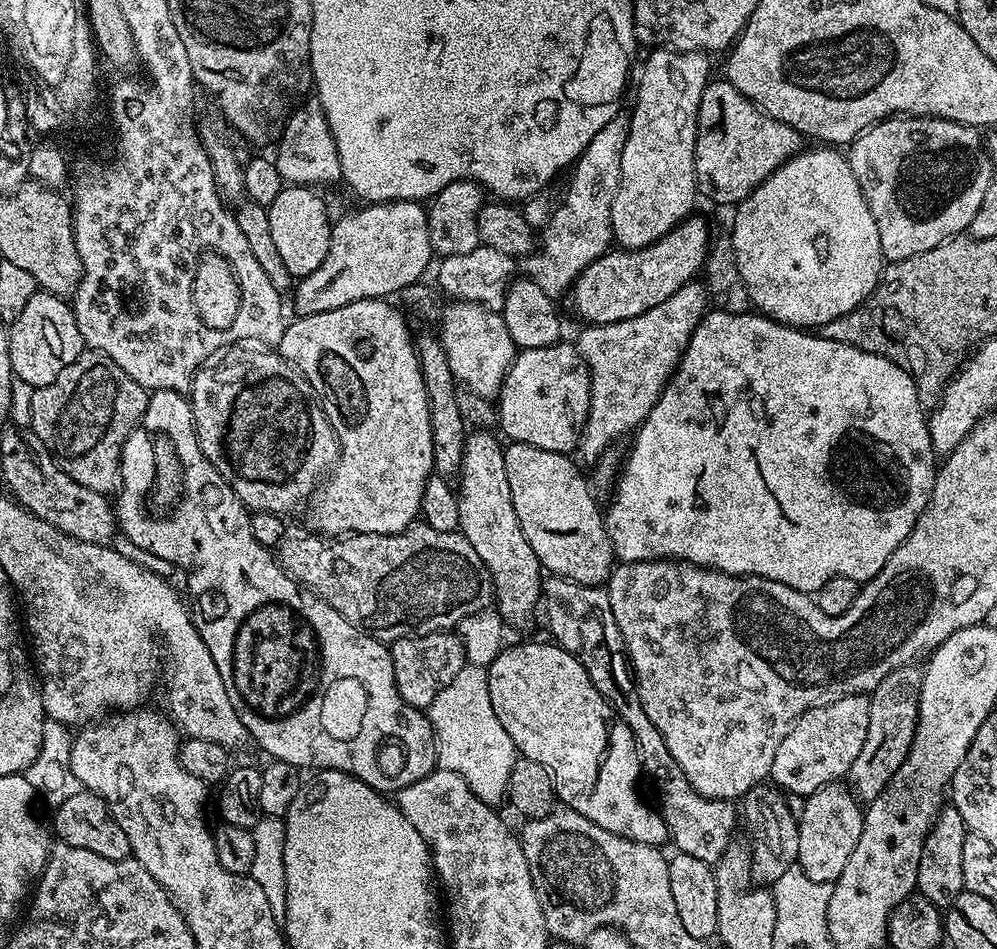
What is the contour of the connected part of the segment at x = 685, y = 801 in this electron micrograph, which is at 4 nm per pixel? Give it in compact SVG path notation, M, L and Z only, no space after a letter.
M549 575L542 584L542 595L538 605L539 611L544 612L544 624L548 627L551 639L561 648L578 658L598 694L606 698L608 705L613 708L620 720L626 724L630 734L636 743L636 753L640 756L640 767L645 777L652 779L652 784L656 787L656 796L660 799L658 811L660 817L666 822L668 827L668 840L673 844L676 852L690 854L690 858L702 858L702 862L715 866L722 854L734 843L732 831L738 828L738 808L731 800L711 800L702 794L698 794L690 786L690 782L682 774L682 766L674 762L674 754L666 750L666 742L662 742L662 734L654 730L654 722L646 715L646 710L642 710L642 702L636 693L636 682L630 671L630 665L626 659L624 651L624 639L618 630L618 622L614 622L614 610L610 610L610 598L607 587L594 584L575 584L569 580L563 580L560 576Z

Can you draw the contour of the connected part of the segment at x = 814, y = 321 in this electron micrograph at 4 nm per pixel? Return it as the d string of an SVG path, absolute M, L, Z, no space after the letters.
M812 146L792 156L766 182L735 205L732 245L738 274L746 286L751 307L789 328L816 330L842 314L850 314L876 289L886 261L878 242L878 226L870 206L850 170L847 155L832 146Z

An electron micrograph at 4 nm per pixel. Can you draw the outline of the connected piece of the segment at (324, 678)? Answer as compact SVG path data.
M165 388L153 391L148 398L148 405L144 411L142 421L143 427L148 427L152 434L159 434L166 437L174 446L176 457L180 463L180 469L184 475L184 486L182 489L182 499L175 505L171 513L172 520L157 518L152 524L119 524L118 532L122 537L125 536L136 548L141 548L144 552L149 552L152 556L157 556L160 560L173 560L176 564L181 564L184 568L189 568L188 572L188 592L196 599L194 604L194 619L196 629L206 642L210 650L210 658L214 658L214 666L218 666L218 674L222 674L222 682L226 686L226 694L230 698L230 706L234 706L236 717L242 722L242 726L247 730L249 737L264 752L269 752L272 760L281 760L287 764L293 764L295 768L301 770L323 770L325 768L336 768L340 772L350 774L356 780L366 782L378 793L396 794L401 788L410 786L418 782L422 777L429 776L436 764L436 741L432 739L432 724L428 721L427 715L419 708L411 708L408 703L401 698L394 682L394 662L389 645L385 641L376 639L375 636L361 632L334 606L330 606L322 598L318 598L308 588L303 588L297 580L291 580L289 576L281 570L279 563L259 544L258 537L252 537L252 520L249 509L244 507L234 494L234 490L214 470L212 463L202 454L202 446L196 437L196 423L189 397L183 392L171 392Z

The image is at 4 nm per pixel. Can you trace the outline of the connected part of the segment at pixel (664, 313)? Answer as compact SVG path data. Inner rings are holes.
M693 282L683 284L677 292L670 294L670 298L666 298L666 302L658 302L654 310L646 310L646 314L638 314L638 318L626 318L622 322L609 324L593 324L583 329L585 332L581 334L580 340L578 339L578 347L580 356L588 367L590 410L584 432L580 435L578 453L580 452L579 459L585 465L595 465L607 453L604 451L611 446L612 439L619 432L631 433L644 423L644 419L658 402L662 390L668 385L668 379L676 371L678 362L709 304L710 297L705 285Z

